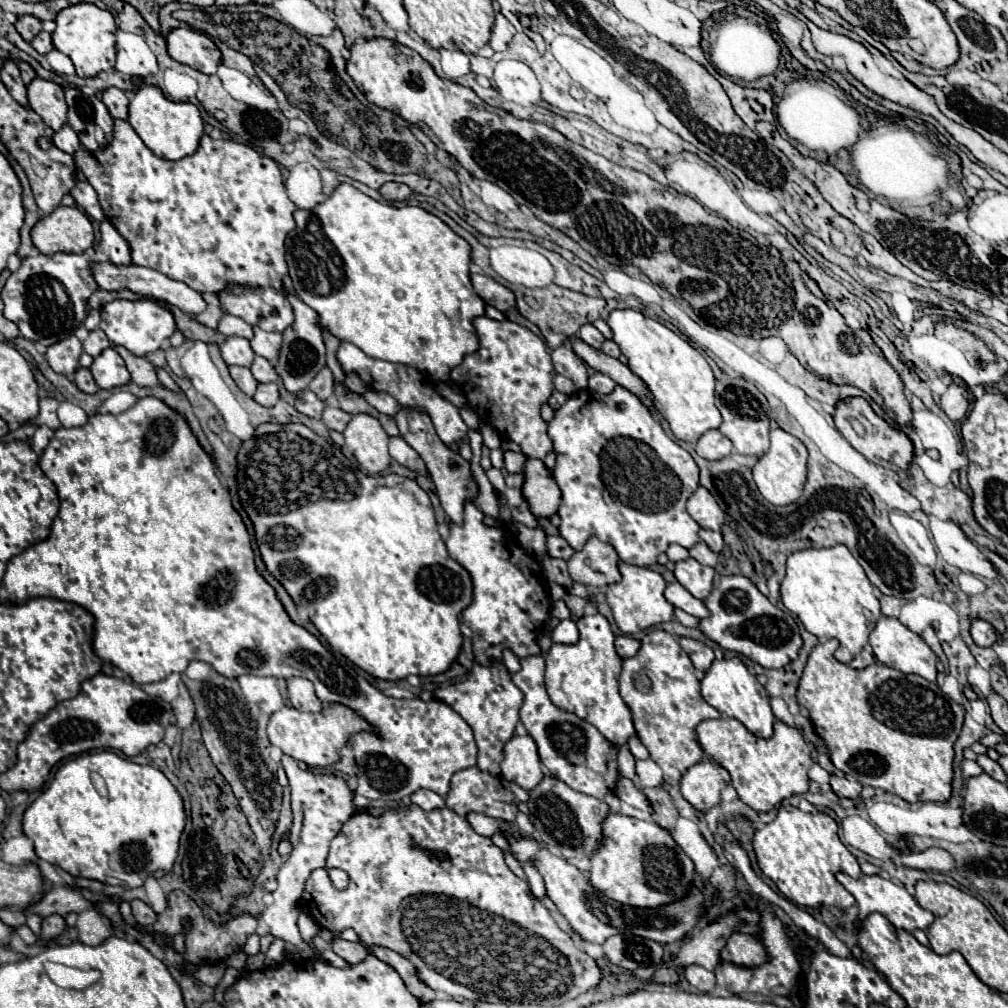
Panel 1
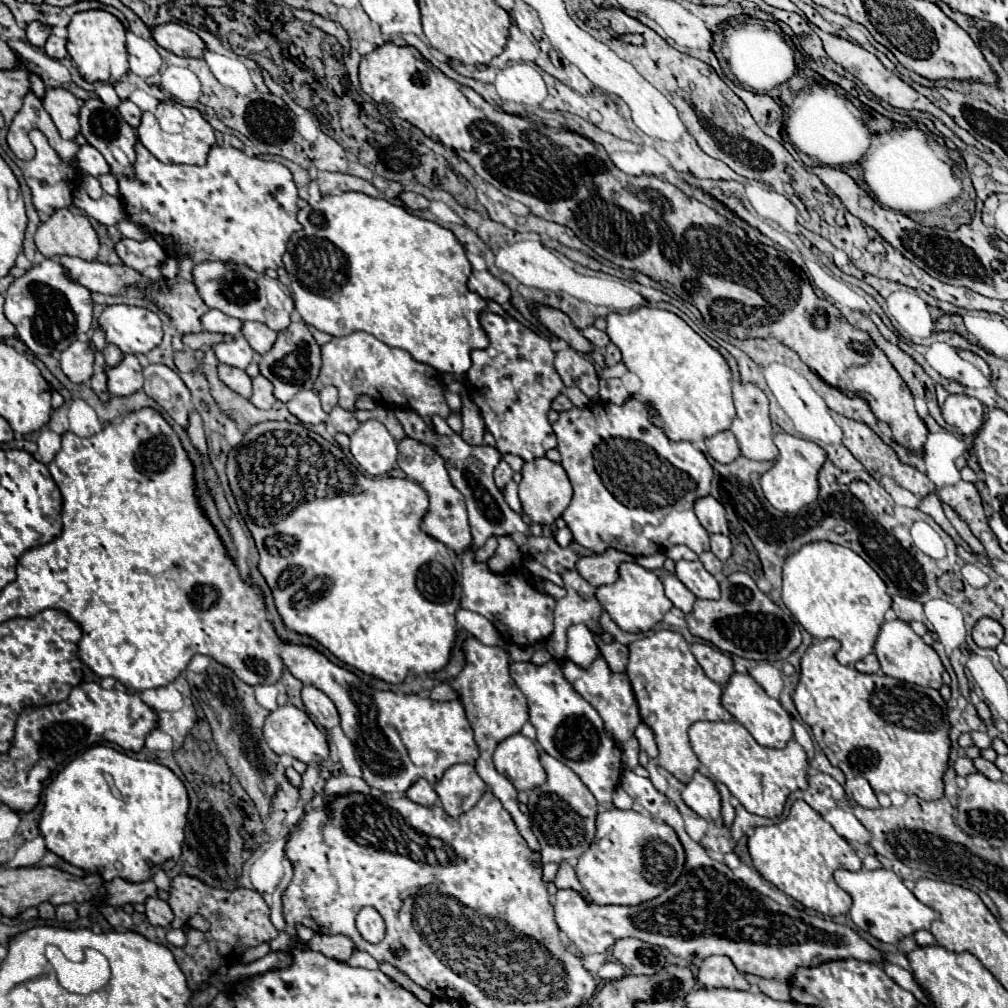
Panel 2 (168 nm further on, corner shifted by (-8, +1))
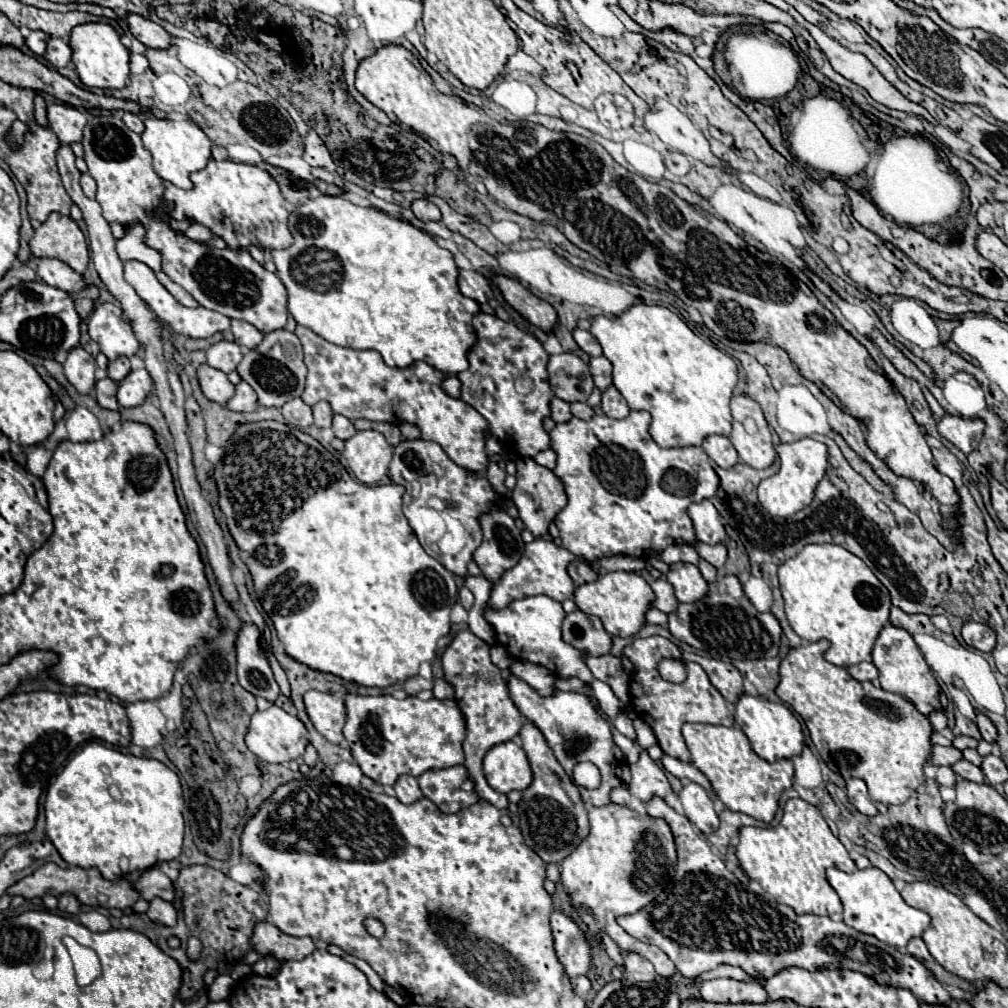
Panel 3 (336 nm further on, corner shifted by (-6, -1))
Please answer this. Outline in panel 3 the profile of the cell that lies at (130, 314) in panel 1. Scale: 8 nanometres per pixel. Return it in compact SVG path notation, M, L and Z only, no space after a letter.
M98 304L88 320L88 332L90 338L100 344L100 350L110 362L122 354L132 356L140 348L134 330L122 320L122 310L116 304Z

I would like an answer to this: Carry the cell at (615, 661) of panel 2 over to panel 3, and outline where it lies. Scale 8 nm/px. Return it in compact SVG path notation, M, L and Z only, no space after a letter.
M612 654L598 657L588 656L585 662L594 678L606 682L622 702L630 700L630 690L628 690L630 678L628 678L628 674L622 668L620 658L616 658Z

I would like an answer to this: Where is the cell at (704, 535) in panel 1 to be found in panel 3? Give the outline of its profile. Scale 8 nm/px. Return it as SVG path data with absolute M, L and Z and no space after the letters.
M696 544L696 552L700 554L702 560L710 562L716 568L720 568L726 562L726 558L728 558L728 552L726 552L724 544L714 544L714 546L710 546L710 544Z

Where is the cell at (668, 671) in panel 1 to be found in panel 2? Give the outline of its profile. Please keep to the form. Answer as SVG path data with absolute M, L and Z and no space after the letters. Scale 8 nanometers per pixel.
M658 630L628 644L628 648L630 660L626 666L626 674L630 678L640 708L640 716L656 736L660 750L658 764L674 778L688 784L692 780L692 774L700 768L700 760L688 742L688 728L698 720L732 718L720 704L722 686L712 682L704 674L694 654L690 652L690 644L682 638L682 634L674 630Z

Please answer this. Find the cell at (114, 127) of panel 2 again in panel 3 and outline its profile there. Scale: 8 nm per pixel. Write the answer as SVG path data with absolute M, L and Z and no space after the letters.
M94 116L84 128L82 146L88 172L98 184L96 202L102 206L102 216L124 228L142 224L146 230L144 244L162 256L162 272L172 282L180 284L200 302L200 306L216 310L228 318L250 322L264 334L286 326L286 288L274 272L268 272L248 252L210 248L190 240L182 230L170 226L170 210L174 204L164 200L164 184L152 170L150 152L142 146L140 136L126 128L118 116Z

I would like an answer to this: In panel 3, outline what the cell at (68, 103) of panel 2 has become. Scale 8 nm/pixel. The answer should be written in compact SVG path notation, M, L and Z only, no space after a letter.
M50 104L48 106L48 120L50 130L60 138L64 144L74 144L82 140L82 130L86 126L86 112L78 110L68 104Z

